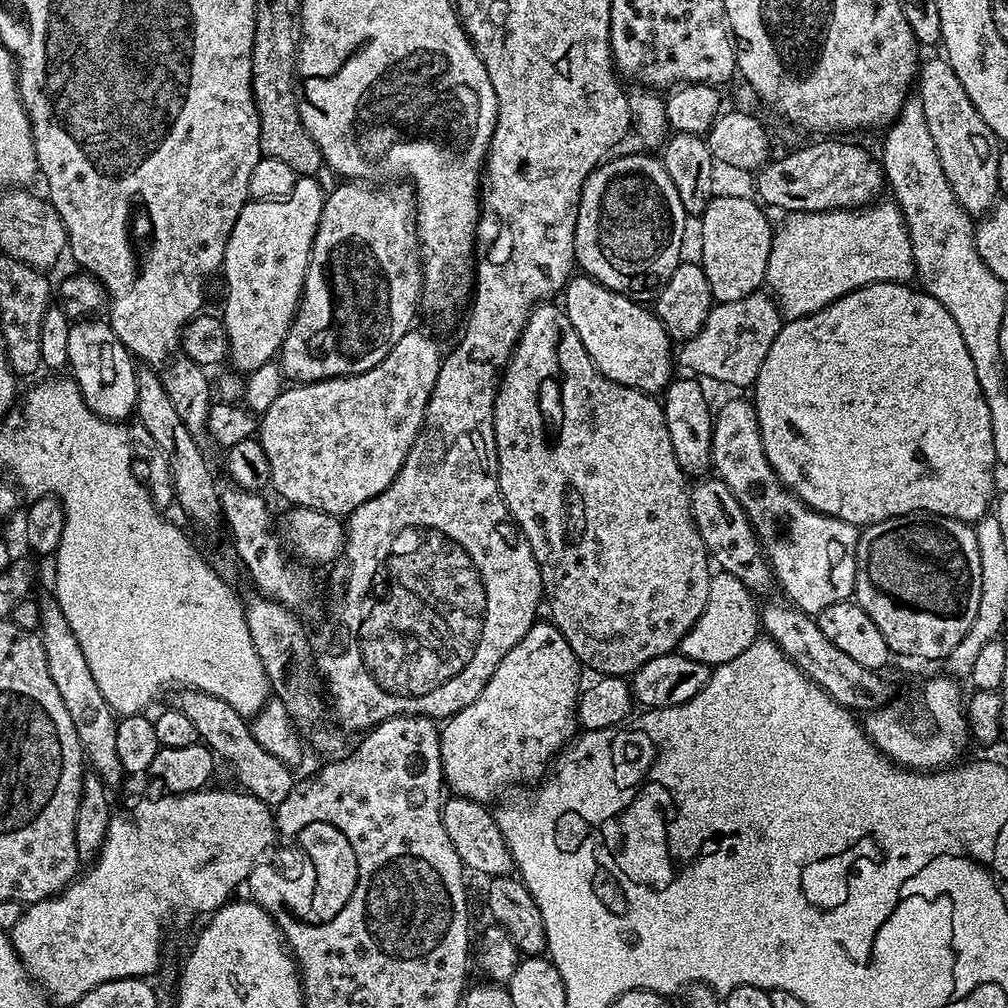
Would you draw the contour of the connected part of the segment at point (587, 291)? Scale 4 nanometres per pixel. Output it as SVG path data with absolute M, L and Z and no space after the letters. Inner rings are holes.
M583 274L573 275L564 285L562 307L568 313L574 330L578 330L578 338L582 338L586 354L590 354L594 366L603 376L622 386L637 388L640 392L649 394L663 393L671 385L674 379L674 341L651 307L633 300L631 296L618 294Z

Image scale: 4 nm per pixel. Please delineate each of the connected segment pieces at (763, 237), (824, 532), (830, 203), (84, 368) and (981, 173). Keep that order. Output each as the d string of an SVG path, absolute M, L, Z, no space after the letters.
M716 194L706 210L699 213L698 262L704 268L706 282L710 282L712 299L716 304L738 302L765 287L764 275L770 262L774 224L768 221L768 212L755 199L752 200L747 200L744 196Z
M728 400L721 408L717 407L714 412L712 422L712 462L711 467L716 468L715 475L719 479L726 482L726 486L730 486L730 490L734 494L734 498L738 498L738 502L742 506L742 510L746 514L746 518L752 524L752 529L755 530L757 538L760 539L760 545L763 548L764 556L768 560L769 566L775 576L775 583L778 588L785 592L787 599L791 601L795 607L800 608L803 612L815 614L826 610L826 606L834 606L834 602L842 602L843 600L853 599L856 590L856 547L858 546L858 538L861 534L861 529L850 522L842 522L833 516L827 516L821 512L816 512L810 506L803 504L789 488L785 488L781 480L776 476L776 471L770 466L770 462L766 458L766 450L762 446L762 434L758 426L758 418L756 417L755 407L751 403L748 404L744 400Z
M820 138L788 155L781 161L776 158L766 162L757 171L757 197L767 206L782 209L782 212L826 212L835 208L865 207L875 201L885 185L885 175L881 163L860 146L844 142L842 138Z
M100 318L73 323L69 330L67 367L72 368L71 379L76 381L86 406L104 420L124 422L136 411L137 365L126 345L114 334L111 324Z
M925 59L921 63L918 69L918 95L922 100L930 135L934 138L934 149L938 152L954 197L969 216L979 218L992 209L1000 196L998 158L1002 145L990 126L982 122L982 114L978 114L974 102L970 102L966 86L958 82L958 74L954 74L947 59L939 59Z

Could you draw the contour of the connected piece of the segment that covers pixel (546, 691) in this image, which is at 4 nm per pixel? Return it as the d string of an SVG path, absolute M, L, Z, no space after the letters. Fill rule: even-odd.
M532 624L530 630L526 630L526 638L522 638L522 642L518 642L518 646L514 646L502 662L498 662L498 670L494 670L490 682L486 682L482 694L478 694L470 706L443 721L440 728L440 761L445 785L452 788L451 791L457 796L488 804L499 792L507 793L517 786L528 786L539 781L577 735L576 701L582 691L580 672L580 661L555 624Z

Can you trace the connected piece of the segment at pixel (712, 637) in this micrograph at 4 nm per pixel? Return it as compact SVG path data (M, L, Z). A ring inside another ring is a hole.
M717 571L710 582L710 594L706 598L706 610L694 622L691 630L684 635L678 651L686 658L694 658L698 662L709 666L725 664L746 646L750 646L761 635L760 608L756 604L757 597L734 574Z

